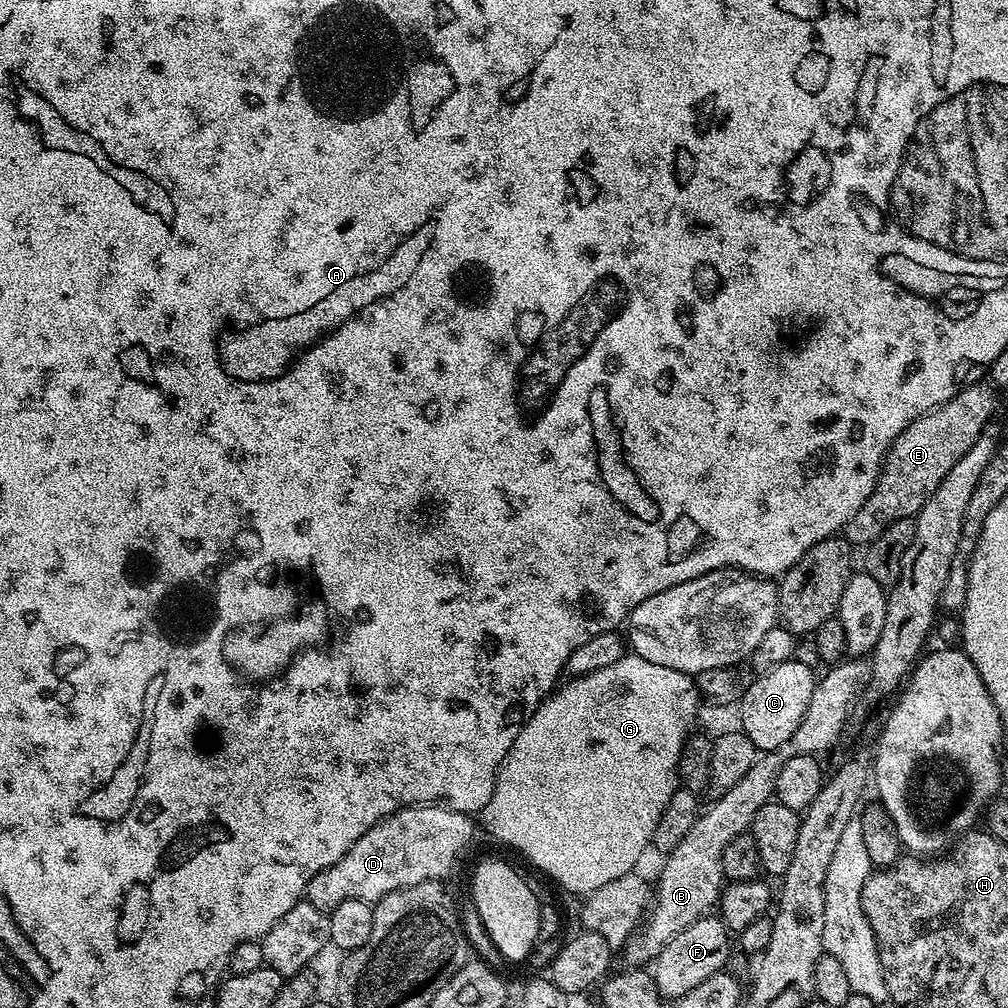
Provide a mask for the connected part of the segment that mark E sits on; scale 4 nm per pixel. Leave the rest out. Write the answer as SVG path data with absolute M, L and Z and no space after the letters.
M988 382L961 387L946 403L925 412L904 429L888 449L876 478L876 487L842 529L842 535L849 544L867 546L882 534L882 530L886 530L886 526L915 517L924 509L924 503L936 493L942 478L954 470L954 462L958 462L958 458L978 442L982 430L993 419L995 391L997 389Z

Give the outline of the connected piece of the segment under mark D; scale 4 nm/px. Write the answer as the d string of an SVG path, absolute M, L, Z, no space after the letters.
M405 806L398 809L370 830L366 830L366 834L362 834L362 838L358 838L358 842L354 842L354 846L350 846L350 850L338 862L310 878L306 889L307 903L330 913L347 900L375 902L391 892L418 886L418 882L443 881L444 875L455 866L460 851L467 846L468 839L472 836L472 824L468 820L471 819L465 813L447 806Z

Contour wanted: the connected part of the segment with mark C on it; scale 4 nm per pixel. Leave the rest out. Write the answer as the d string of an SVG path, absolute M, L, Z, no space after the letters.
M793 658L755 678L757 680L745 692L743 689L739 697L740 723L738 724L761 753L773 752L791 738L794 730L798 730L806 714L806 706L812 697L814 672Z

